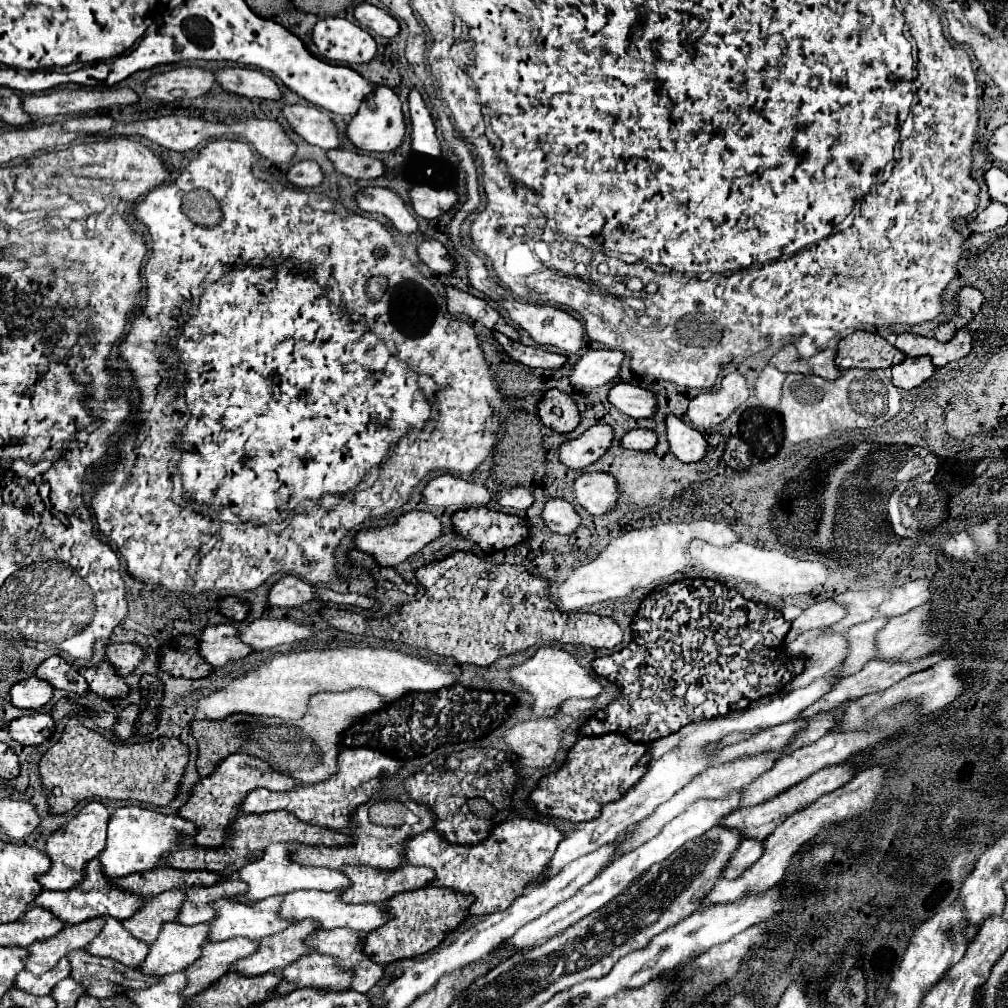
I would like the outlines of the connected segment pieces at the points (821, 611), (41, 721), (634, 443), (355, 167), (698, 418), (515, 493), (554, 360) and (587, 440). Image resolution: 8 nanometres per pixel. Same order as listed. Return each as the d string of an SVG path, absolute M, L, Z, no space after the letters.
M832 597L811 605L791 623L791 631L787 633L787 643L791 643L797 635L801 635L807 629L819 629L819 627L835 625L837 621L841 621L845 617L845 613L847 613L847 607L843 607L843 603L835 601Z
M47 713L19 717L9 725L9 735L21 745L41 745L49 741L55 731L55 721Z
M633 429L623 437L623 447L627 449L637 449L643 453L653 451L657 445L657 435L649 429Z
M333 149L327 151L327 157L333 161L339 173L353 179L377 179L385 173L385 165L371 155L359 155L347 149Z
M729 373L723 377L721 387L715 391L707 391L689 403L689 419L699 429L711 429L725 419L749 397L747 381L741 373Z
M513 487L497 493L497 503L511 509L529 509L533 505L533 493L525 487Z
M519 341L507 345L505 351L513 361L535 369L561 369L567 363L565 355L545 351L543 347L527 347L527 345L521 345Z
M603 423L593 425L579 439L573 439L573 441L567 441L565 445L561 445L561 449L559 449L561 463L571 469L581 471L581 469L597 463L611 447L611 441L613 441L611 425L603 425Z

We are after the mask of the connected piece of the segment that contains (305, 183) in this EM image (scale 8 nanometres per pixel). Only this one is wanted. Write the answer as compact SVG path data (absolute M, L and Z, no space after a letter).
M301 161L289 169L287 179L297 187L317 187L323 183L323 171L315 161Z

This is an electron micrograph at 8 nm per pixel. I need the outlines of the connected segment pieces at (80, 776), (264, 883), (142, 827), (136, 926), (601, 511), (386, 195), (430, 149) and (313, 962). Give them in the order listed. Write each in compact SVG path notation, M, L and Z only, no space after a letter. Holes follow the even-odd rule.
M71 719L65 727L61 741L43 755L39 771L43 787L49 791L47 801L53 813L67 813L79 801L89 797L105 797L119 801L129 799L153 807L163 807L171 803L179 793L187 761L189 761L189 747L179 739L163 737L135 745L113 743L103 735L83 727L77 719ZM55 787L63 791L59 797L51 795Z
M269 845L265 849L263 859L245 865L237 873L237 877L249 885L249 891L245 895L237 897L237 901L245 901L245 903L257 903L271 895L285 895L289 891L297 891L299 885L313 885L317 891L335 891L335 889L345 889L351 885L349 879L341 871L333 871L327 867L299 865L297 861L291 859L291 849L285 845Z
M137 805L121 807L111 813L109 821L109 835L107 835L107 847L99 855L99 861L103 863L103 873L111 879L127 877L131 873L143 873L151 871L155 867L161 867L165 857L179 845L193 845L187 835L197 833L197 827L189 823L187 819L181 819L179 815L163 815L153 809L143 809Z
M171 889L155 897L147 897L145 905L133 915L131 919L123 921L125 929L145 941L153 943L161 931L161 923L175 923L177 921L177 911L181 909L181 899L185 899L183 889Z
M583 473L575 481L575 497L591 515L605 515L617 507L617 481L607 473Z
M367 187L357 193L357 203L363 211L373 211L385 215L401 233L411 235L417 231L417 217L407 209L405 201L383 187Z
M415 89L409 95L409 111L411 111L411 123L413 123L413 149L429 157L441 157L443 151L435 133L431 111L427 109L421 93Z
M313 953L283 969L283 981L275 989L277 995L289 995L295 989L317 987L343 991L349 987L349 971L341 971L331 955Z

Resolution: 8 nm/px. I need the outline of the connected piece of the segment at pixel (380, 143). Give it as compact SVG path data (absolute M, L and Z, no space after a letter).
M377 87L373 107L361 107L359 113L353 119L349 119L347 135L351 143L363 151L371 151L371 153L397 151L405 139L405 117L399 97L389 87Z

